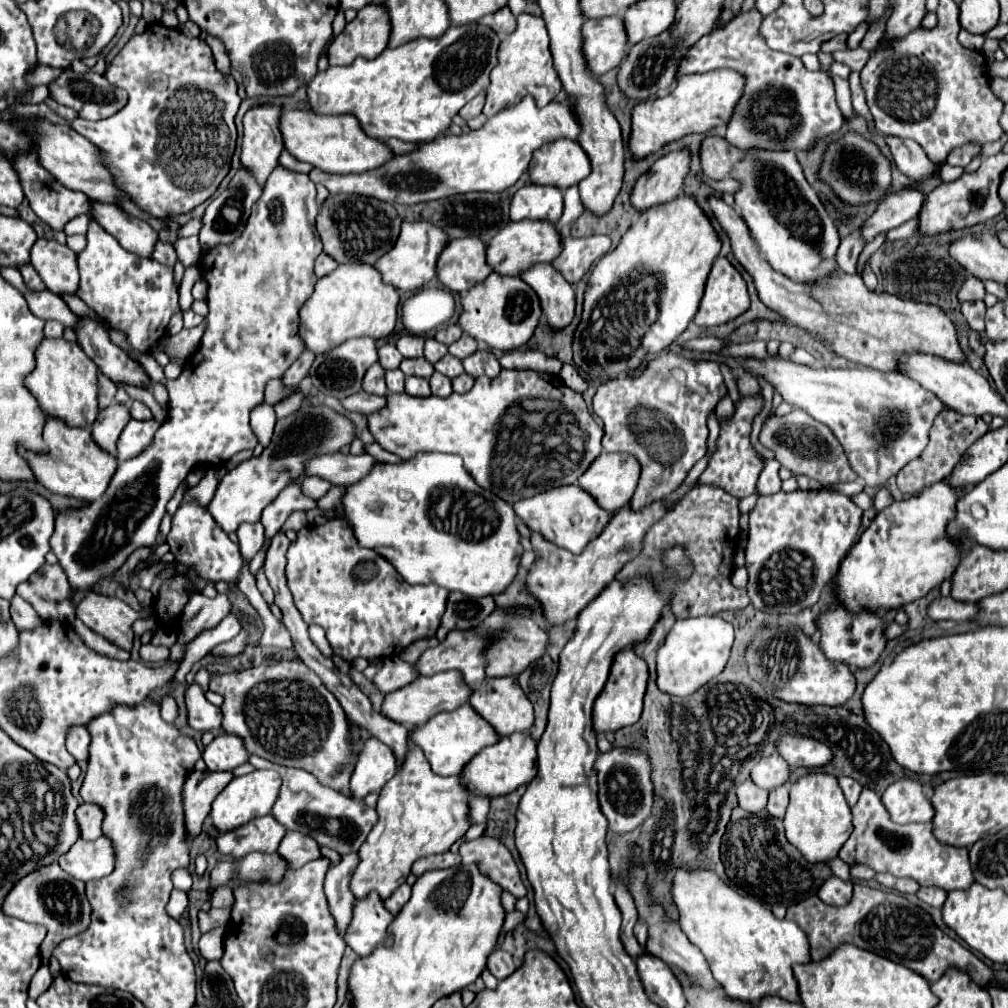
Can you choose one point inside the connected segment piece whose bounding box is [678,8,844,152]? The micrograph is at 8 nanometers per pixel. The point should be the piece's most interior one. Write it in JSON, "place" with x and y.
{"place":[790,108]}

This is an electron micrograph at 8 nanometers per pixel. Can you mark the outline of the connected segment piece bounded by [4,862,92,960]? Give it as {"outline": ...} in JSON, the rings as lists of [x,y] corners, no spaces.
{"outline":[[[56,862],[52,866],[44,866],[28,876],[24,876],[20,882],[16,882],[16,886],[10,890],[10,894],[4,902],[4,912],[12,918],[44,924],[48,928],[46,940],[42,942],[42,948],[40,948],[44,960],[48,960],[52,956],[52,950],[64,938],[84,932],[90,926],[90,918],[92,918],[92,906],[86,898],[86,884],[78,878],[72,878],[72,874],[64,872]]]}

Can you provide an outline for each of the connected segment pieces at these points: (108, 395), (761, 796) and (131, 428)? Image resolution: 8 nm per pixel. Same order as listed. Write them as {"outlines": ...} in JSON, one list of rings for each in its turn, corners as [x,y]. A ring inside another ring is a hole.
{"outlines":[[[[98,374],[98,388],[100,388],[100,398],[98,398],[100,408],[110,406],[114,402],[114,396],[116,396],[116,384],[108,376]]],[[[750,778],[738,788],[738,804],[744,810],[758,812],[758,810],[762,810],[766,806],[766,802],[768,802],[768,790],[758,788]]],[[[130,420],[118,438],[116,458],[124,462],[124,460],[130,460],[142,454],[152,444],[158,428],[160,424],[154,420]]]]}

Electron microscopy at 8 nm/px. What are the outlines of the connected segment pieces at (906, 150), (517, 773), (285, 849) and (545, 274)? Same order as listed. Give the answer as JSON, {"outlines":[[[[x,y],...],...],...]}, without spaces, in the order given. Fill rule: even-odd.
{"outlines":[[[[886,136],[886,144],[890,146],[892,158],[904,174],[914,178],[916,182],[922,180],[926,174],[934,172],[938,166],[928,160],[924,150],[920,150],[918,142],[912,142],[908,138],[896,138],[896,136]]],[[[516,732],[508,738],[500,738],[496,744],[486,746],[480,754],[476,754],[460,772],[460,784],[472,796],[494,798],[504,796],[522,784],[528,784],[536,776],[536,772],[536,742],[530,738],[530,734]]],[[[288,832],[280,842],[278,854],[286,860],[290,870],[298,870],[308,862],[322,858],[318,842],[300,832]]],[[[552,264],[532,266],[532,270],[528,270],[528,274],[522,274],[520,278],[536,292],[542,314],[546,316],[546,322],[552,330],[562,330],[572,322],[576,308],[574,288],[564,282],[560,272],[556,272]]]]}

